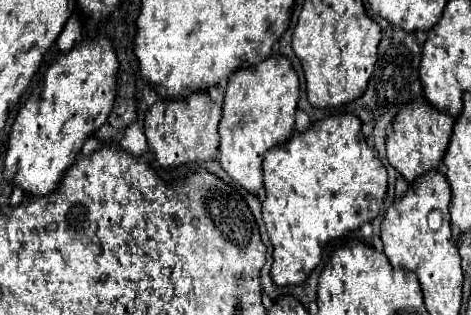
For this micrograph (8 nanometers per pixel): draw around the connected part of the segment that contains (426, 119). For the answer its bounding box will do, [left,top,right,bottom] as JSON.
[386,97,454,185]

